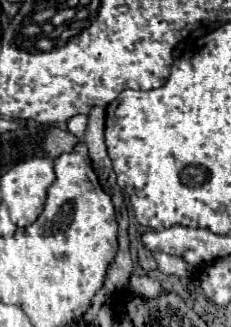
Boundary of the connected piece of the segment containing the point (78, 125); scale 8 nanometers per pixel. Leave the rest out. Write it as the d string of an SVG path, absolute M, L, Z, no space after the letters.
M84 114L72 116L72 118L68 120L68 130L70 130L74 136L82 138L84 132L86 132L86 120L88 120L88 116L84 116Z

